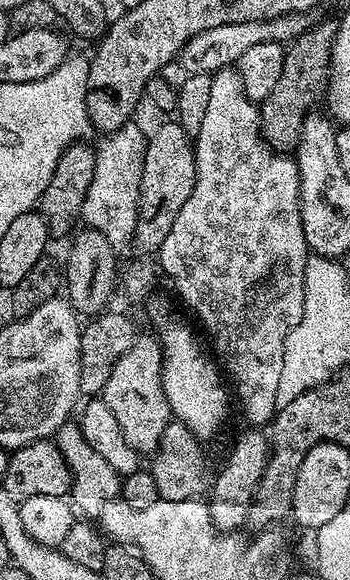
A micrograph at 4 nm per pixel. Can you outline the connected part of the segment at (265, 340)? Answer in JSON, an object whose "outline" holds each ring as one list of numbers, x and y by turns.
{"outline":[[232,67,212,74,210,100,202,127,194,134,194,148,194,191,190,191,190,199,178,211,170,235,166,235,158,250,158,269,168,276,185,307,200,320,199,328,212,336,211,348,227,380,232,380,235,400,240,400,244,417,252,424,249,426,264,427,276,416,278,408,276,395,286,335,298,327,304,310,304,272,310,250,302,227,296,159,277,153,264,142,257,102,248,98,239,72]]}

